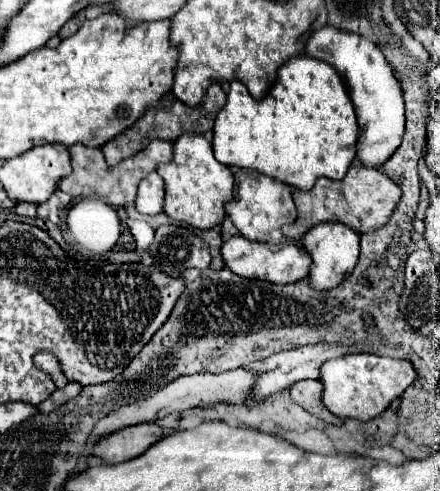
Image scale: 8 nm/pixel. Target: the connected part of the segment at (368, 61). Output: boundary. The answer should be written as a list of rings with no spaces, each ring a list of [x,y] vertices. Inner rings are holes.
[[[325,26],[309,38],[305,54],[331,64],[339,72],[357,112],[357,160],[361,166],[379,168],[385,160],[389,160],[389,156],[395,154],[405,132],[403,90],[383,52],[375,44],[361,40],[361,36],[355,36],[351,32],[337,32],[337,28]]]

